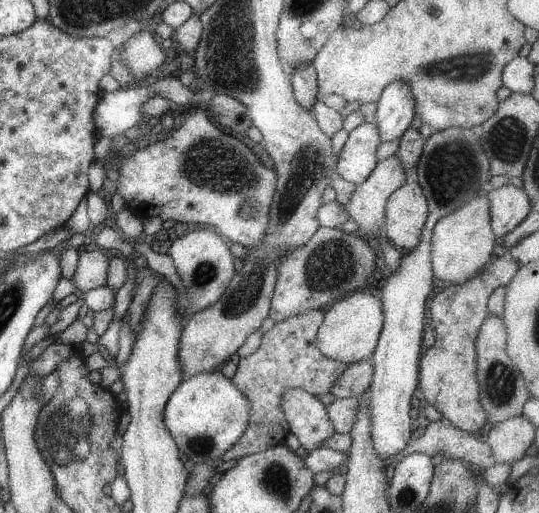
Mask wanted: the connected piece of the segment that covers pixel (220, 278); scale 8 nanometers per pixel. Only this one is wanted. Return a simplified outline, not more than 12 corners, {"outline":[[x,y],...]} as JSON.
{"outline":[[194,230],[168,247],[182,313],[216,303],[234,275],[229,241]]}

